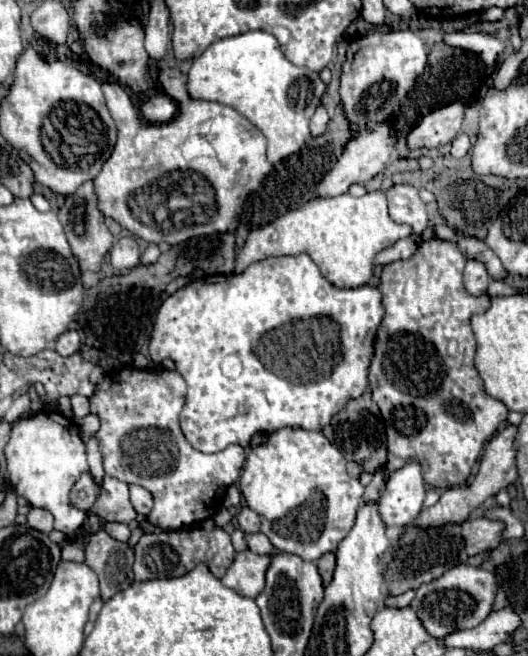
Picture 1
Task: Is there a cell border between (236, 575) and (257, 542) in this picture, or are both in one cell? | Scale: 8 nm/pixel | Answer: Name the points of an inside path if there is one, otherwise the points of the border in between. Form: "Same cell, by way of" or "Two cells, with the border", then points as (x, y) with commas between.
Two cells, with the border (248, 548), (251, 551), (253, 551), (253, 553), (271, 556)

